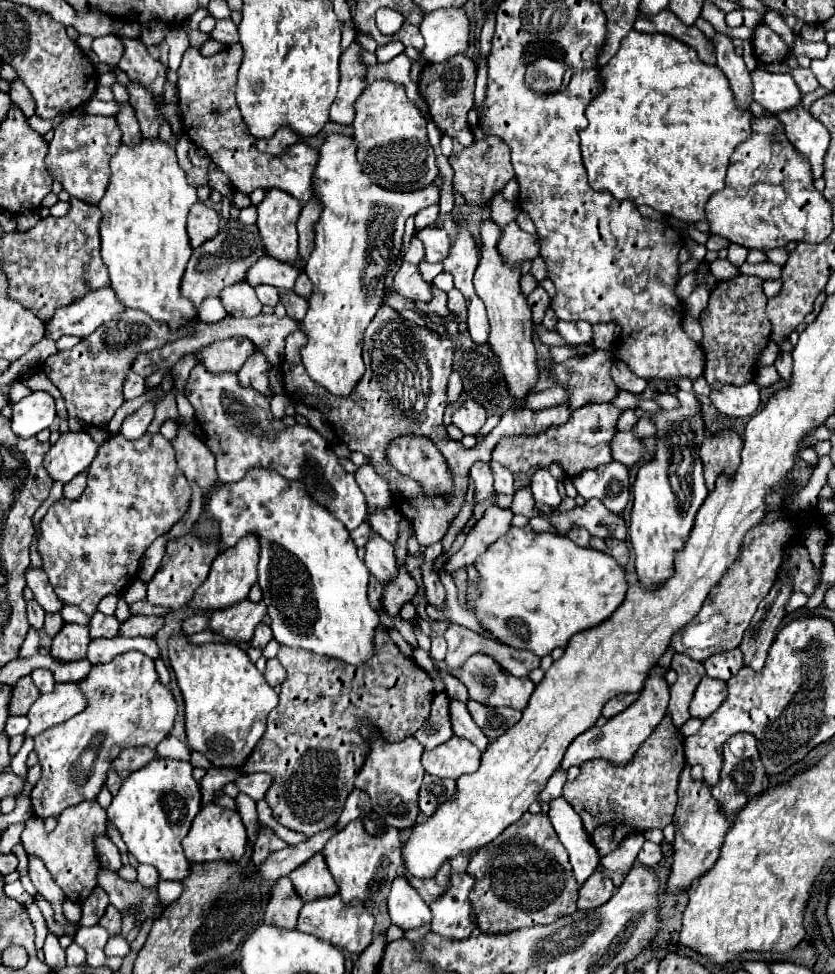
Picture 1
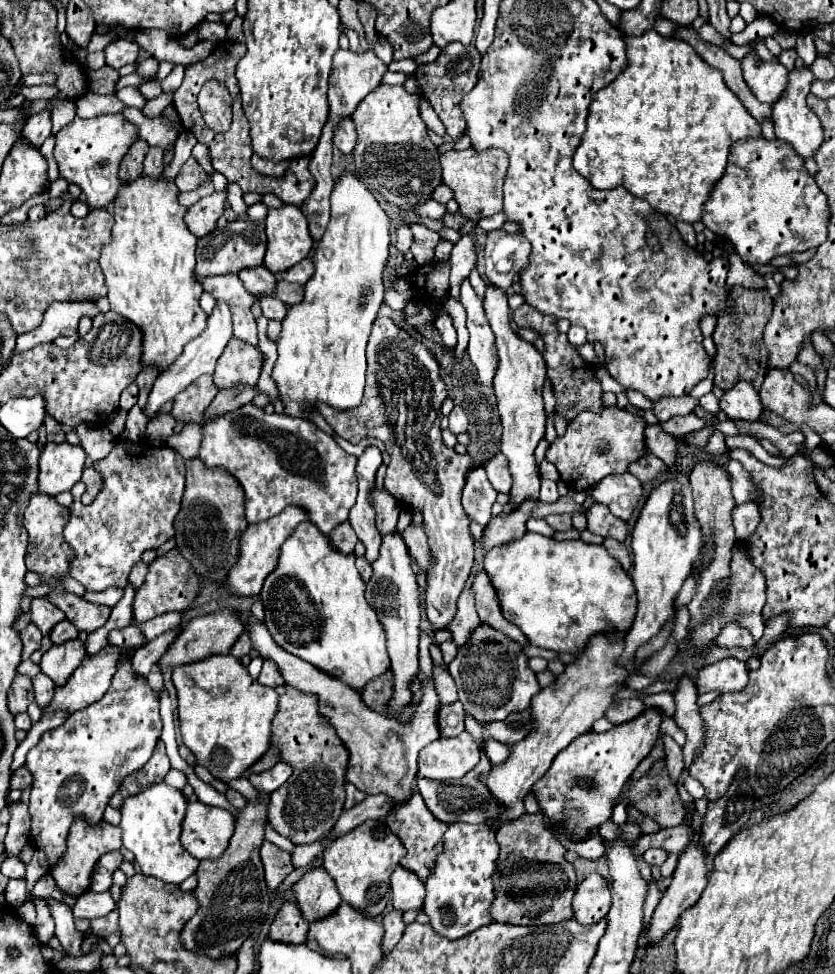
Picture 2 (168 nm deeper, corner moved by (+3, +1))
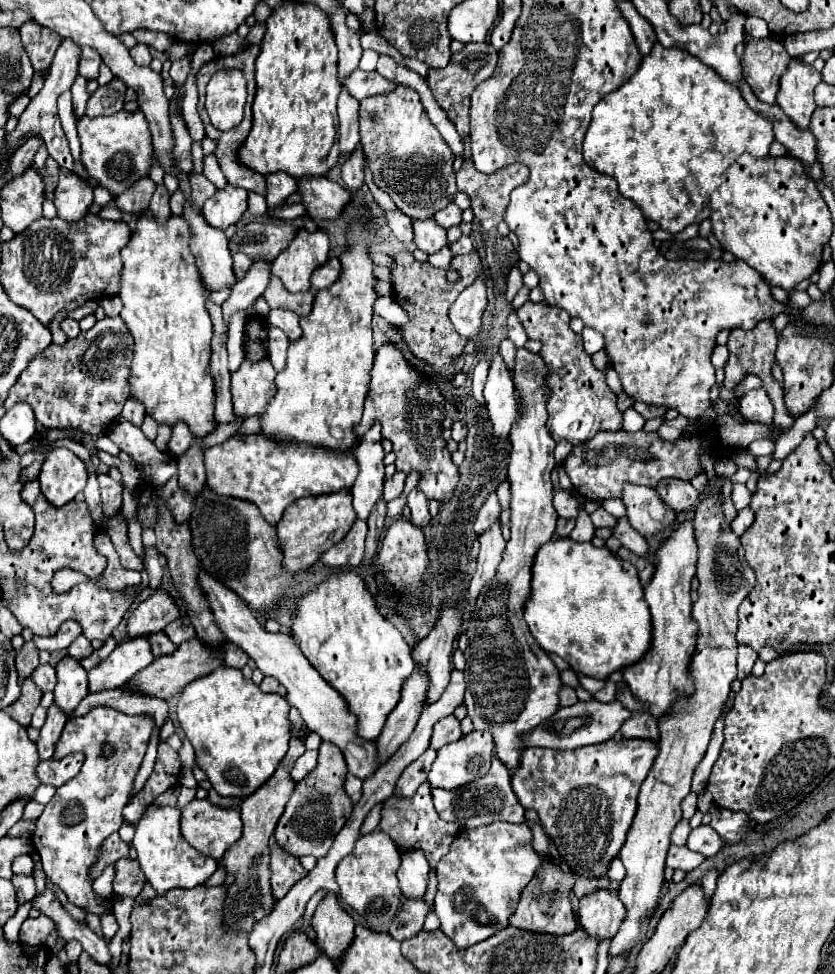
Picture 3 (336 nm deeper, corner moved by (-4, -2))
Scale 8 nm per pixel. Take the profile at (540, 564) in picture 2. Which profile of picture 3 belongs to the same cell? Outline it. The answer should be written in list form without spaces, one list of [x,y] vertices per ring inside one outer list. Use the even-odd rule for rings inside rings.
[[[553,538],[551,542],[547,542],[535,556],[535,564],[533,564],[533,582],[531,582],[531,598],[527,600],[527,606],[525,606],[525,622],[529,626],[529,632],[533,634],[533,638],[537,640],[537,644],[545,650],[545,652],[551,652],[551,654],[557,654],[561,656],[565,662],[569,662],[571,670],[575,670],[577,674],[585,674],[585,676],[591,676],[591,678],[597,678],[597,680],[607,680],[613,672],[625,668],[625,666],[631,666],[631,664],[637,664],[643,656],[645,656],[645,650],[651,648],[651,614],[649,614],[649,606],[643,598],[643,586],[639,582],[639,576],[637,576],[637,570],[631,562],[625,562],[621,560],[617,554],[613,554],[611,550],[607,548],[595,548],[591,542],[575,542],[571,538]]]

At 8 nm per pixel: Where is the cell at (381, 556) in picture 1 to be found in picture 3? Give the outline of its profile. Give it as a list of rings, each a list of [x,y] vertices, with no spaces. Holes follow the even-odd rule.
[[[373,424],[365,436],[361,436],[361,442],[357,450],[353,452],[359,474],[357,482],[351,488],[353,494],[353,508],[357,512],[357,518],[367,520],[371,514],[371,508],[383,494],[383,480],[385,480],[385,452],[381,446],[381,424]]]

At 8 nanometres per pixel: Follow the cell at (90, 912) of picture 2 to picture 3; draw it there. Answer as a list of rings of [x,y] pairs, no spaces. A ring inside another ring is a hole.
[[[107,914],[107,916],[101,916],[101,926],[103,926],[103,934],[105,938],[113,938],[115,932],[119,930],[117,922],[115,922],[115,916],[113,914]]]

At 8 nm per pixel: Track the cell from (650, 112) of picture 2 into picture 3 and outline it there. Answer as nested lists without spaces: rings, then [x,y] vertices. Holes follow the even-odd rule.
[[[657,42],[651,54],[643,56],[633,78],[595,106],[583,142],[583,156],[591,168],[613,176],[619,184],[619,192],[633,200],[649,220],[677,234],[689,224],[699,224],[709,218],[709,194],[719,188],[723,172],[743,152],[765,158],[773,140],[769,120],[755,114],[735,86],[729,86],[713,68],[701,64],[701,60],[689,56],[683,48],[663,48]]]

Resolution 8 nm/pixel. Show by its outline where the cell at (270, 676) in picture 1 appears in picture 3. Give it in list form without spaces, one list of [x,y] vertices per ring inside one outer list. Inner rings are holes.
[[[263,678],[263,682],[259,684],[259,688],[261,688],[263,692],[275,692],[275,694],[281,694],[281,696],[287,694],[287,692],[285,692],[285,686],[281,686],[279,680],[273,680],[273,678]]]

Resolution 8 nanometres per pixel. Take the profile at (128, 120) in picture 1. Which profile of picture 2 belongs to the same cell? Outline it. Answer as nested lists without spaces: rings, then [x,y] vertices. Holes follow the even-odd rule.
[[[136,139],[132,143],[128,153],[120,161],[120,173],[118,175],[120,175],[122,181],[130,181],[130,179],[134,179],[134,177],[138,177],[142,173],[142,161],[144,161],[144,157],[148,153],[148,147],[150,145],[146,141],[142,141],[142,139]]]

